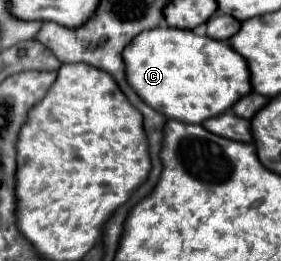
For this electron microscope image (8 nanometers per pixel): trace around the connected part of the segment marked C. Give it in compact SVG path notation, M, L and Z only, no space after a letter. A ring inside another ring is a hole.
M163 25L141 31L131 39L131 45L123 49L121 57L125 63L127 83L149 107L155 107L155 111L159 111L167 119L177 119L183 123L203 123L205 119L227 111L237 99L251 91L247 63L237 51L233 51L225 41L199 37L187 29L171 29Z

